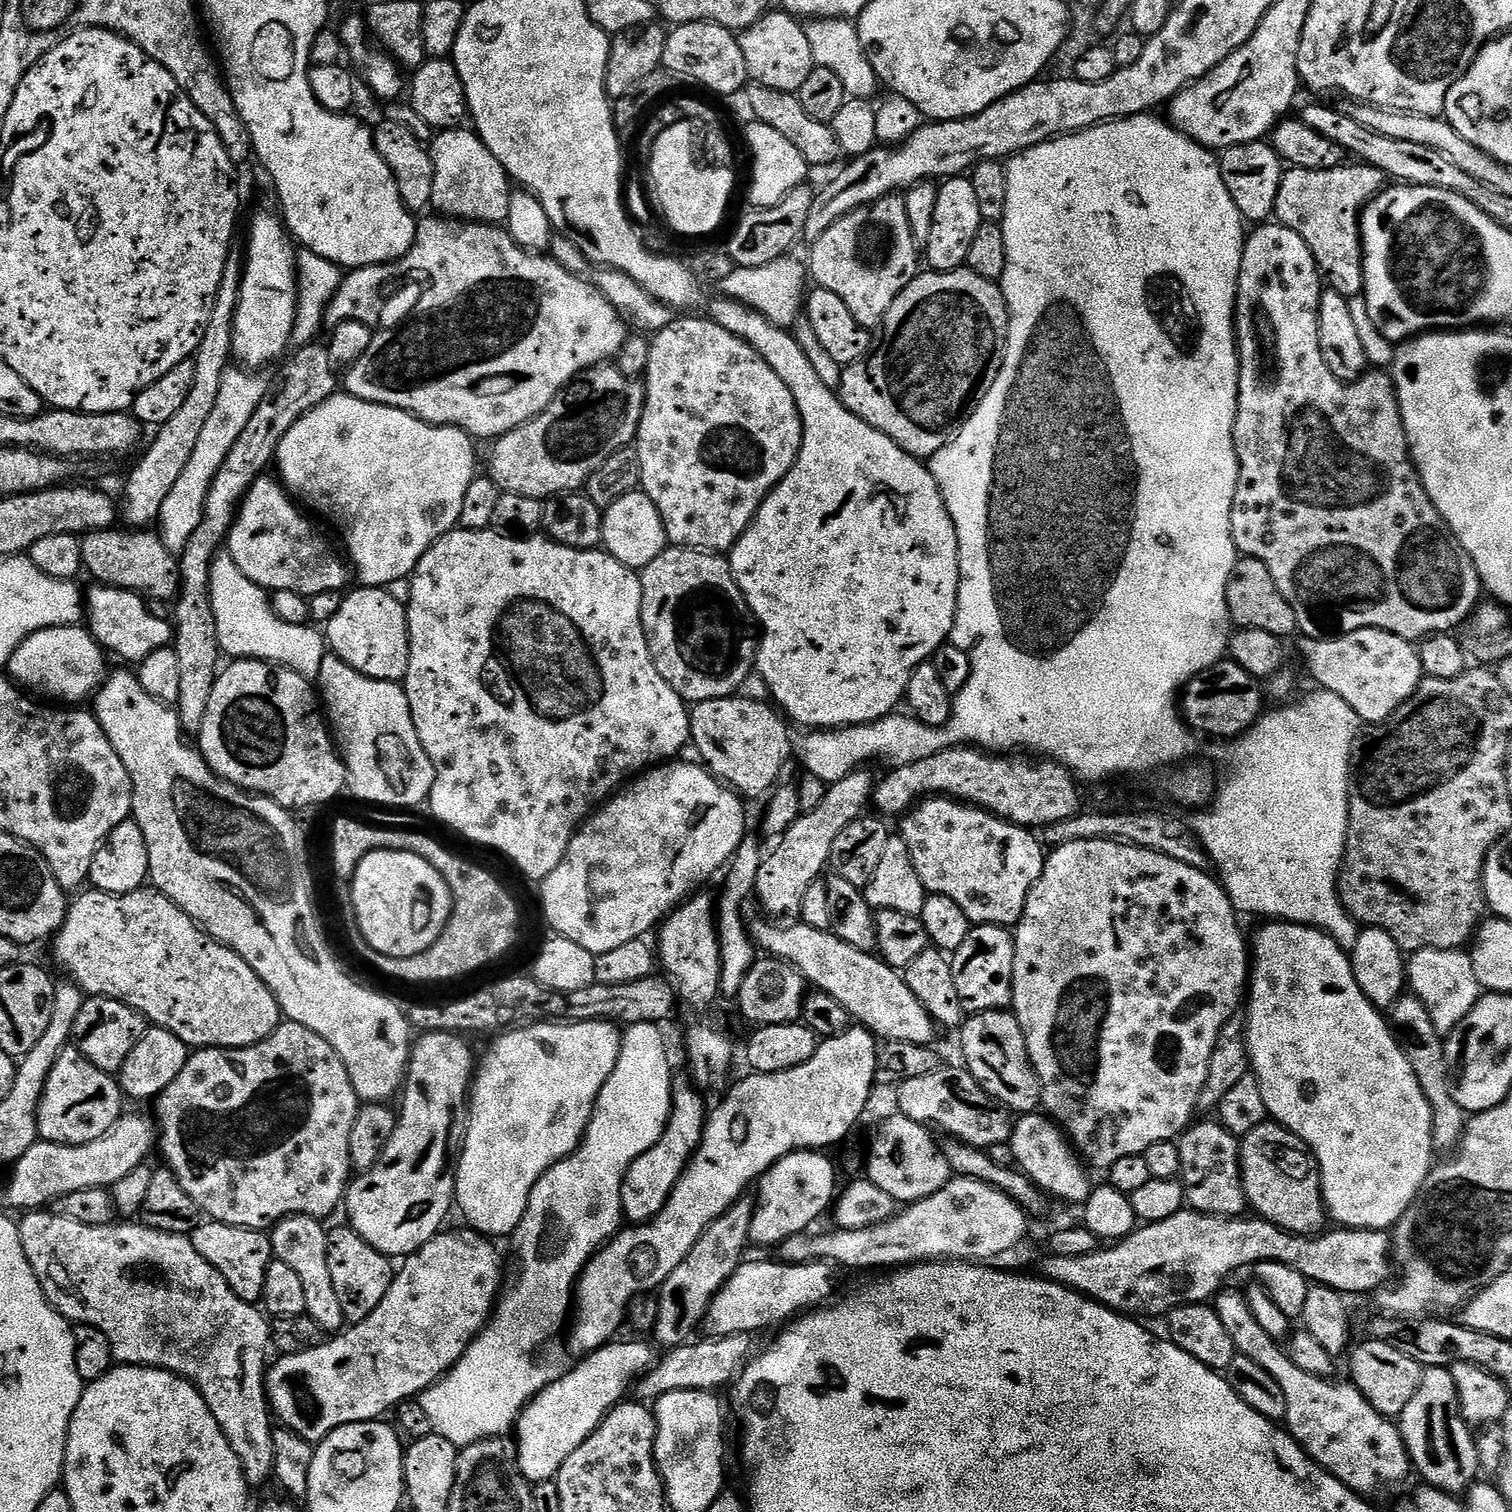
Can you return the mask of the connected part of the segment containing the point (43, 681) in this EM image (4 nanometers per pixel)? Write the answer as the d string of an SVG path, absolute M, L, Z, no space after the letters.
M87 627L47 628L28 638L11 656L11 662L6 668L21 687L33 688L28 690L49 696L44 697L49 701L76 706L79 705L76 704L79 700L84 700L87 696L89 699L104 683L104 656L106 657L105 649L100 647Z

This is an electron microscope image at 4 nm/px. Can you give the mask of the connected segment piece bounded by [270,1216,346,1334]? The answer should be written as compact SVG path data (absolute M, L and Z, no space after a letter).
M287 1216L271 1229L272 1255L286 1262L298 1273L302 1290L306 1294L306 1315L314 1320L324 1334L336 1334L345 1327L342 1305L330 1279L330 1258L328 1257L329 1229L312 1216Z

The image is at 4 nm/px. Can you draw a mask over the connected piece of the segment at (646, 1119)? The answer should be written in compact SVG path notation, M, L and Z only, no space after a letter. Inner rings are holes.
M634 1024L623 1033L614 1074L610 1074L606 1086L602 1086L598 1094L596 1110L584 1131L584 1140L571 1156L538 1178L530 1194L526 1214L511 1237L510 1243L516 1247L516 1256L520 1259L520 1273L517 1274L512 1289L509 1292L507 1289L499 1297L498 1307L493 1311L484 1331L472 1341L466 1354L462 1354L448 1375L437 1380L418 1397L422 1410L426 1410L430 1418L433 1433L454 1442L459 1449L491 1436L509 1435L515 1429L524 1407L554 1379L551 1366L543 1364L536 1357L536 1347L546 1343L552 1332L563 1326L564 1319L566 1324L574 1306L576 1281L584 1273L588 1261L621 1231L620 1187L624 1175L639 1155L650 1150L662 1138L670 1118L674 1071L672 1072L672 1064L668 1061L668 1048L664 1045L664 1036L660 1030L655 1024ZM548 1228L552 1228L553 1234L560 1239L560 1249L557 1252L544 1252L540 1245L540 1239L547 1234Z

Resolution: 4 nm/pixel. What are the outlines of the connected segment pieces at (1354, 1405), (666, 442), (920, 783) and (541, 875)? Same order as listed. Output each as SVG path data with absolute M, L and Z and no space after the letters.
M1221 1291L1215 1297L1218 1318L1222 1318L1237 1353L1262 1366L1262 1370L1282 1386L1282 1394L1286 1394L1284 1420L1288 1435L1299 1442L1315 1464L1342 1481L1351 1492L1359 1492L1365 1498L1402 1483L1410 1473L1410 1461L1399 1427L1389 1417L1378 1414L1355 1384L1335 1384L1335 1379L1298 1370L1281 1341L1270 1338L1270 1334L1254 1322L1247 1295L1243 1291L1228 1291Z
M696 314L685 315L685 320L673 318L651 337L650 362L642 377L642 422L634 447L638 462L642 462L640 488L660 511L668 544L724 554L738 542L762 502L794 466L804 427L794 394L757 352L710 318L699 320L692 315Z
M975 746L947 748L930 758L901 764L889 776L879 777L872 804L881 817L900 818L925 798L947 796L971 804L1029 830L1043 830L1054 822L1079 816L1080 788L1075 776L1057 760L1033 758L1028 754L997 754Z
M468 528L453 530L440 537L430 550L426 550L426 554L418 562L416 571L411 577L412 589L410 590L410 600L406 605L408 629L410 630L410 670L406 670L406 678L402 681L402 687L410 702L410 714L414 718L414 730L418 730L422 750L426 750L426 754L434 766L434 786L427 798L427 807L432 807L433 814L446 827L453 828L458 835L465 836L466 839L473 840L474 843L481 844L484 848L493 848L494 851L501 852L506 859L513 860L530 879L536 880L535 882L545 880L558 866L558 862L564 860L570 842L576 837L580 825L589 819L625 781L643 773L649 766L656 766L661 762L668 762L679 757L676 755L683 750L684 743L686 745L689 743L692 730L689 705L674 690L674 686L670 686L670 682L666 682L666 678L662 678L662 674L658 674L658 666L654 666L654 658L650 654L650 646L642 626L642 582L640 578L641 573L637 569L627 568L625 564L618 562L618 558L610 555L607 550L594 548L578 550L570 546L556 544L547 538L517 538L515 536L503 536L501 532L491 530L471 532Z

